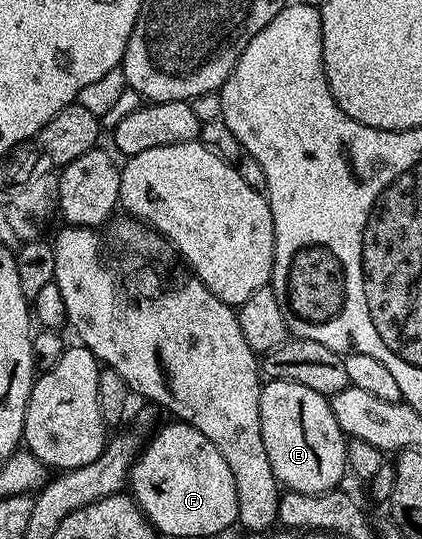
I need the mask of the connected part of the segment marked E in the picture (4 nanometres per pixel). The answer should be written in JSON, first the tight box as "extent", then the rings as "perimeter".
{"extent":[260,379,347,495],"perimeter":[[[271,379],[263,382],[260,393],[260,429],[264,433],[264,450],[268,452],[268,465],[283,488],[299,491],[305,495],[319,495],[333,491],[339,486],[342,474],[347,474],[347,436],[342,434],[340,425],[330,408],[330,399],[308,389],[308,385],[296,385],[292,381]]]}

